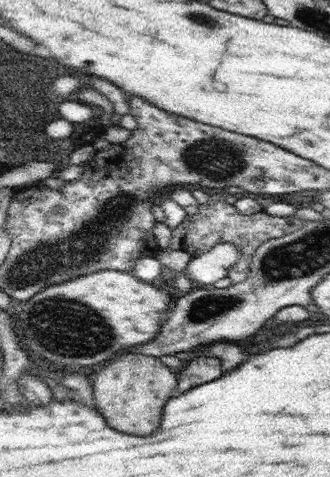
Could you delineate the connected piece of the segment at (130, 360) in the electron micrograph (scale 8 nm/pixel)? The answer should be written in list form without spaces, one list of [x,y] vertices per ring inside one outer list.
[[[126,354],[98,372],[94,380],[94,403],[100,414],[106,418],[114,430],[122,430],[126,434],[146,436],[158,430],[162,422],[164,404],[170,398],[170,392],[178,386],[178,378],[172,369],[162,364],[156,357],[142,354]]]

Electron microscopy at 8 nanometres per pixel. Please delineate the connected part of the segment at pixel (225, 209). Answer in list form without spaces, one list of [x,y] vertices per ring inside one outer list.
[[[217,193],[210,195],[207,203],[199,204],[198,212],[194,216],[185,217],[182,226],[186,227],[186,234],[182,241],[181,248],[189,252],[192,256],[197,256],[208,252],[214,245],[220,242],[232,242],[238,245],[240,256],[236,264],[230,267],[230,280],[234,284],[246,280],[250,272],[250,263],[256,252],[256,249],[267,240],[286,236],[304,226],[305,220],[296,218],[296,216],[277,217],[268,214],[262,210],[256,214],[240,214],[235,205],[226,201],[226,193]]]

